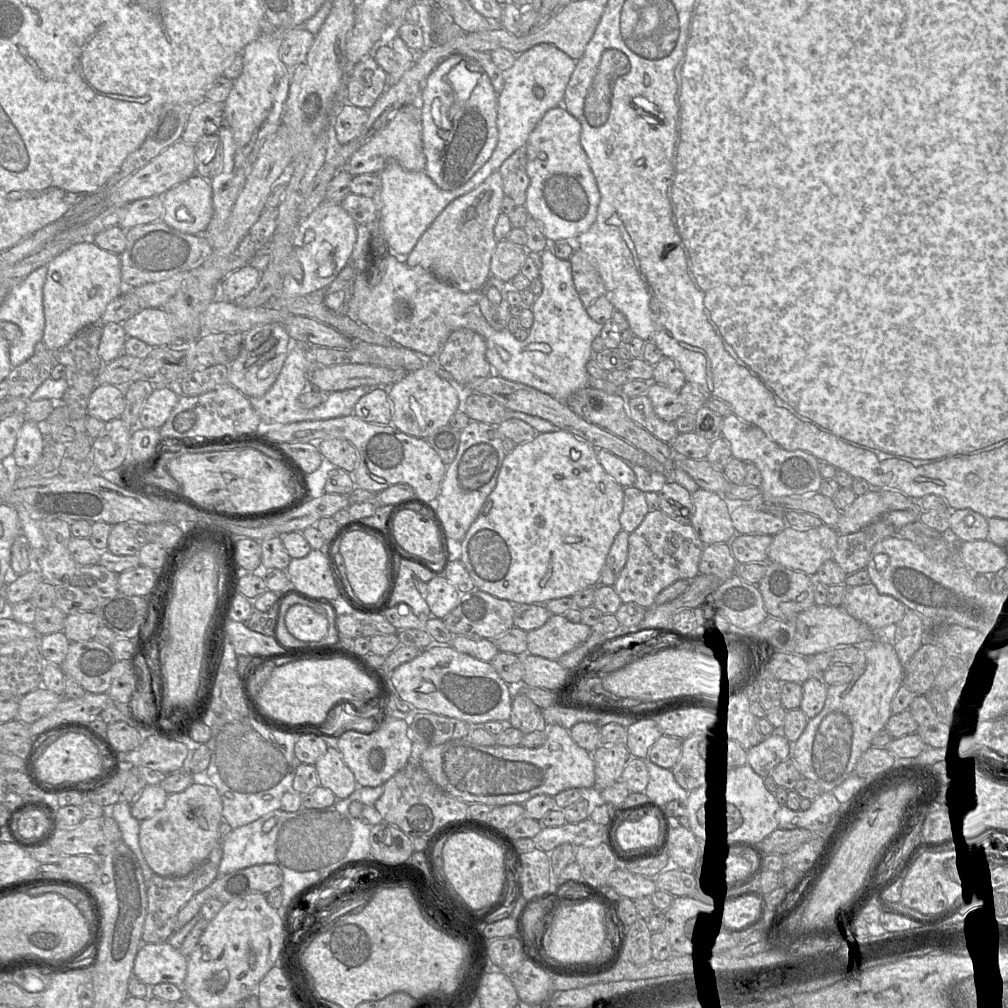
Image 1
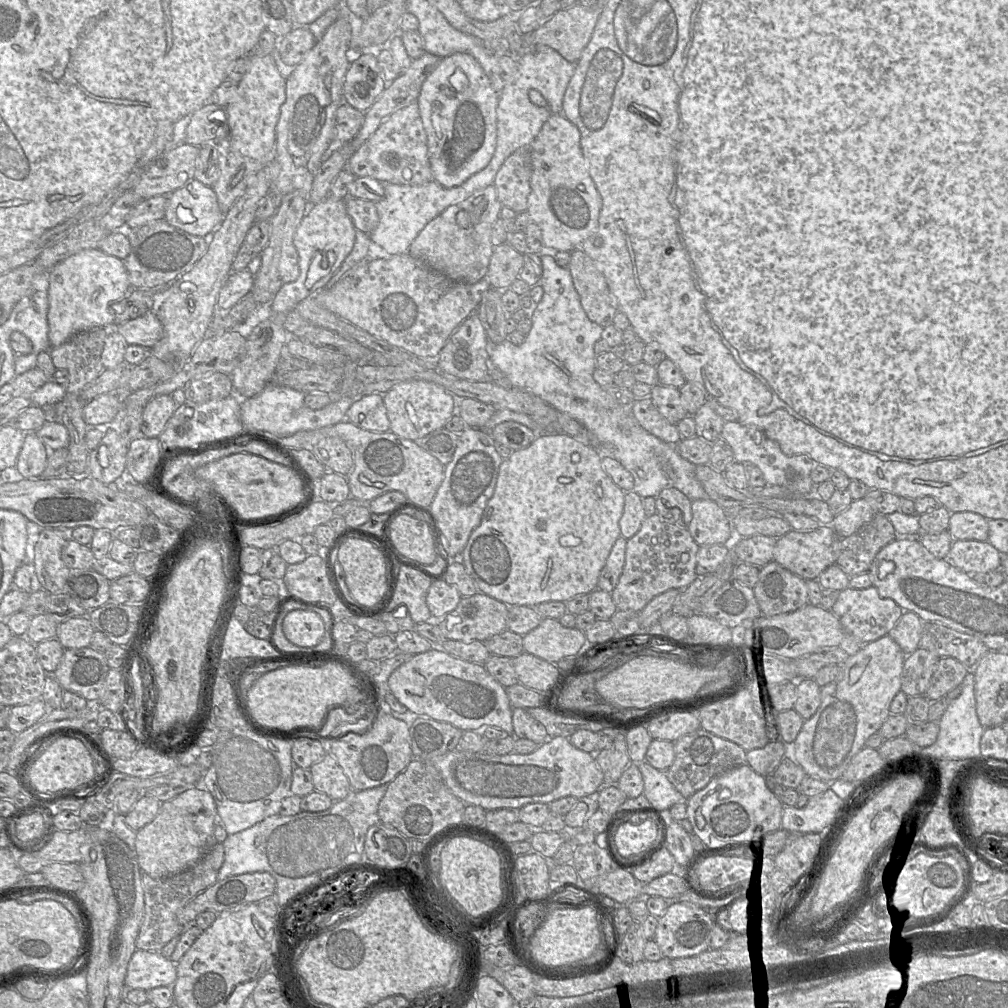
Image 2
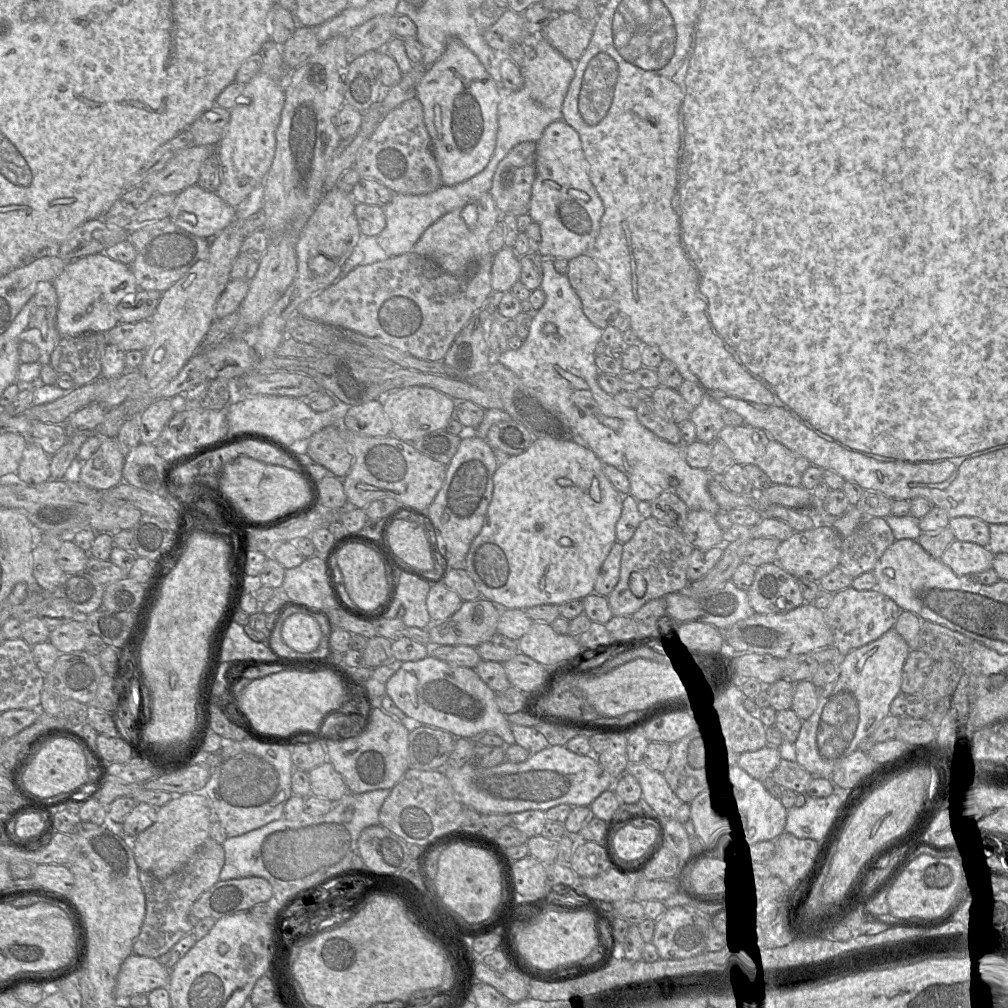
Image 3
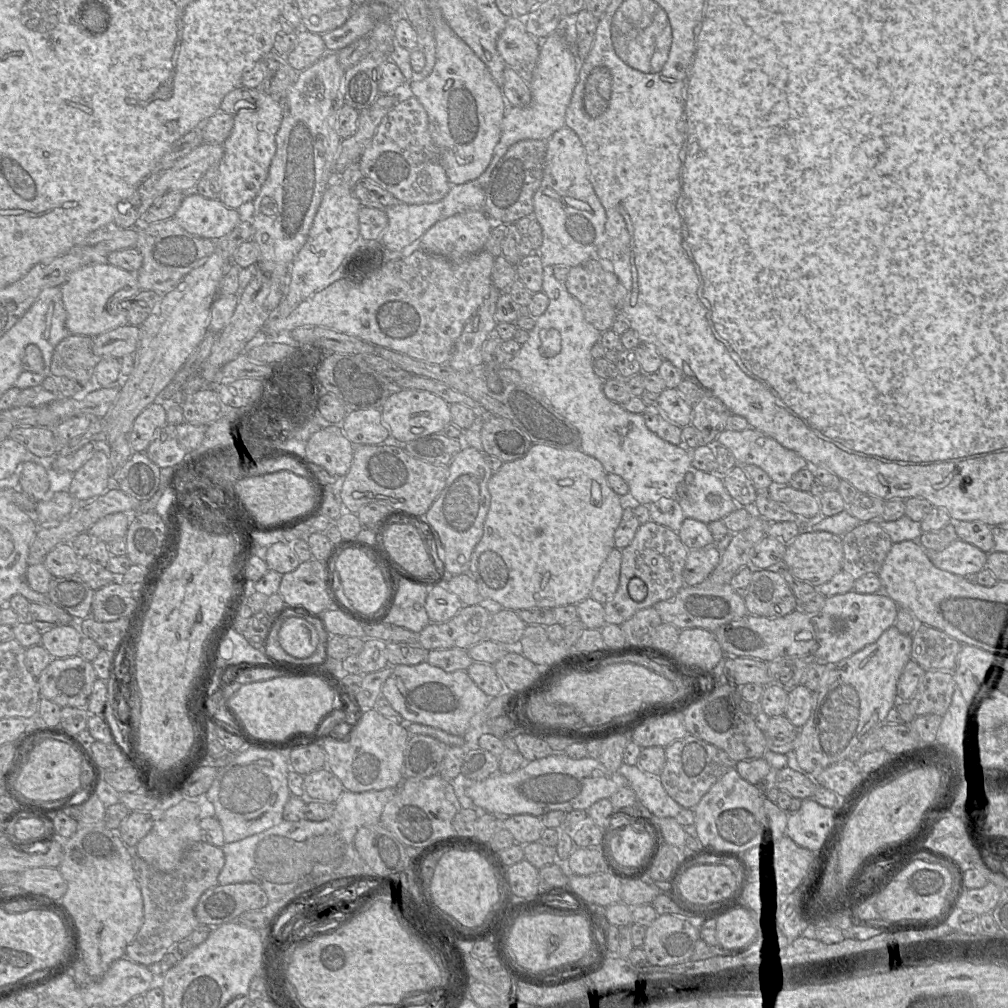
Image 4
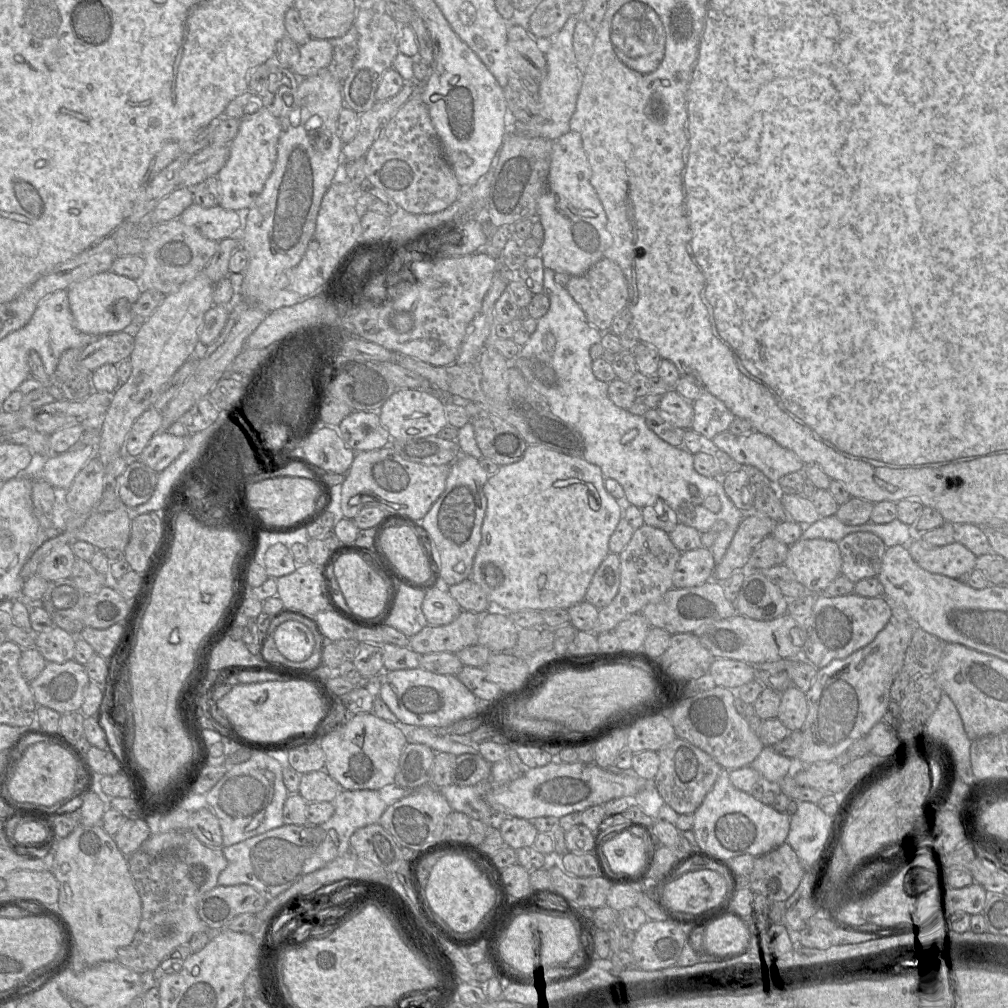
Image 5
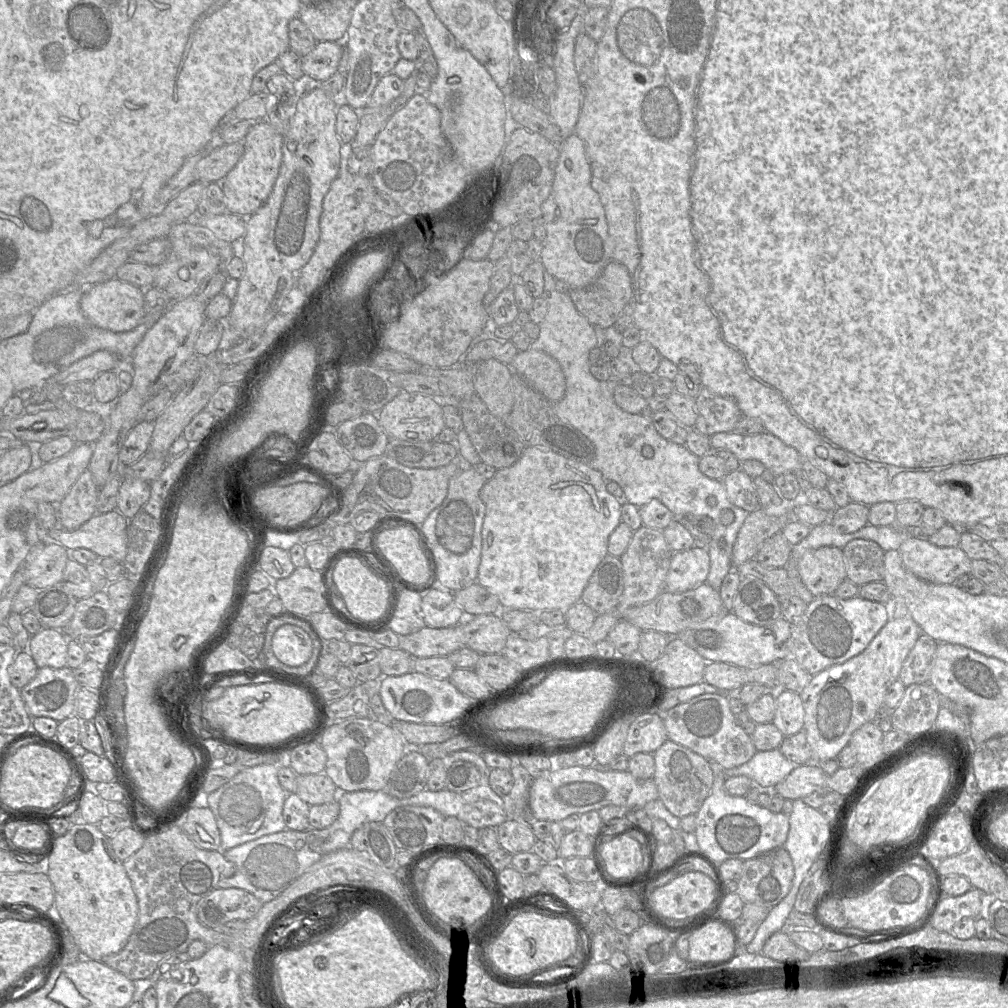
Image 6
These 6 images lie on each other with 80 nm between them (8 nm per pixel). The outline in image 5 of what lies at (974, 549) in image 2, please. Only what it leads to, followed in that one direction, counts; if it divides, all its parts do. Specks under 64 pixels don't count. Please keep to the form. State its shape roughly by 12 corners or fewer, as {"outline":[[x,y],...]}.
{"outline":[[955,541],[930,547],[908,544],[924,570],[958,579],[975,569],[977,556]]}

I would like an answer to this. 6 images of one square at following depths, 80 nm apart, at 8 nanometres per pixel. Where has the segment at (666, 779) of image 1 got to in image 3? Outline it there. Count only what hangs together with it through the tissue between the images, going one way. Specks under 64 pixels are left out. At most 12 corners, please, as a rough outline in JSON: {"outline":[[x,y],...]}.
{"outline":[[642,761],[628,763],[642,799],[660,820],[683,803],[663,773]]}

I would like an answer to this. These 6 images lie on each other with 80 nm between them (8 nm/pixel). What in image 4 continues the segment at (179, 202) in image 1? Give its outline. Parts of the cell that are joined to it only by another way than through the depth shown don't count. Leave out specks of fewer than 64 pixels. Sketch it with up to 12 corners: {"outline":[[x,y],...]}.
{"outline":[[195,191],[173,218],[214,241],[242,220],[236,209]]}

